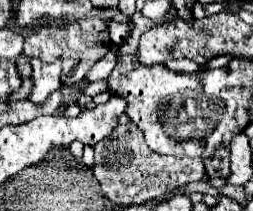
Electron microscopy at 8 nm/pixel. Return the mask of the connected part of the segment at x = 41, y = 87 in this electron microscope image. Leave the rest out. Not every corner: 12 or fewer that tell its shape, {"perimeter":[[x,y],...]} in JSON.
{"perimeter":[[32,59],[34,91],[30,101],[42,103],[62,87],[62,59]]}

